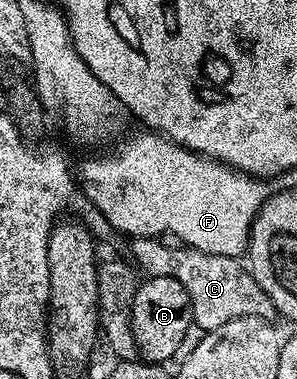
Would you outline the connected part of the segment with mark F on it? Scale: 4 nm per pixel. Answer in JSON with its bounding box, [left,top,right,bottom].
[79,130,269,257]

